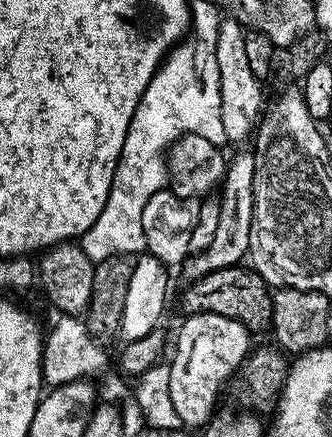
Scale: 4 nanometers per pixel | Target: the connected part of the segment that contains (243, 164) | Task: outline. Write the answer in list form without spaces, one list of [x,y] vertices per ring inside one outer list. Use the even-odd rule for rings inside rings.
[[[242,147],[238,154],[228,161],[228,168],[224,180],[220,184],[219,207],[220,219],[217,224],[216,235],[208,249],[200,251],[186,258],[180,266],[180,272],[187,277],[187,282],[199,281],[204,275],[221,269],[233,269],[238,261],[247,256],[250,251],[250,236],[252,235],[252,183],[254,182],[254,154],[249,148]]]

